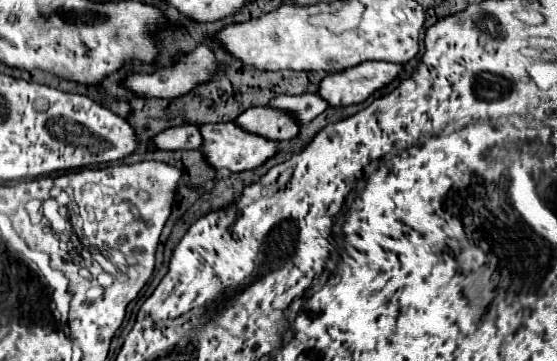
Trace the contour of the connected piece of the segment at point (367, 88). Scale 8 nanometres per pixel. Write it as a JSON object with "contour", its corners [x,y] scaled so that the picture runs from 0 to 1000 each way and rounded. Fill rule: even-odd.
{"contour":[[[655,169],[619,197],[591,202],[576,219],[569,263],[576,263],[591,296],[619,296],[655,280],[666,258],[702,230],[720,202],[720,180],[695,169]]]}

